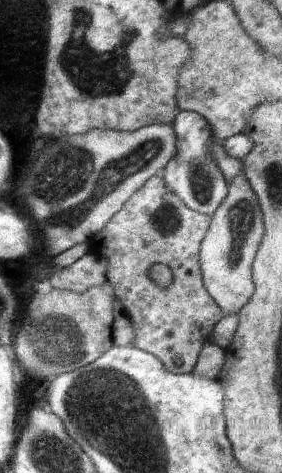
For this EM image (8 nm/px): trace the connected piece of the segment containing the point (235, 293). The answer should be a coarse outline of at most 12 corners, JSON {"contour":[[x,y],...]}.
{"contour":[[212,158],[229,183],[198,251],[223,316],[255,289],[262,209],[244,158]]}

